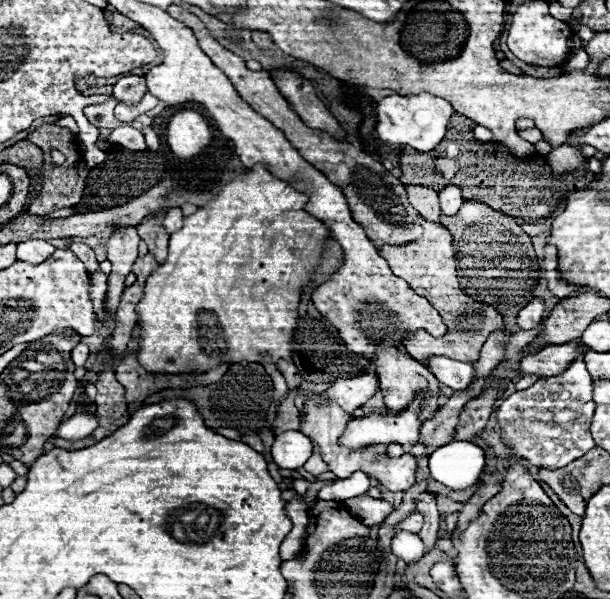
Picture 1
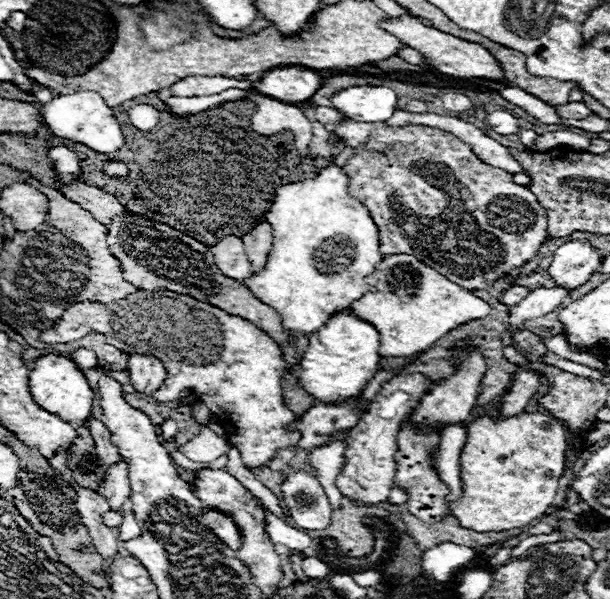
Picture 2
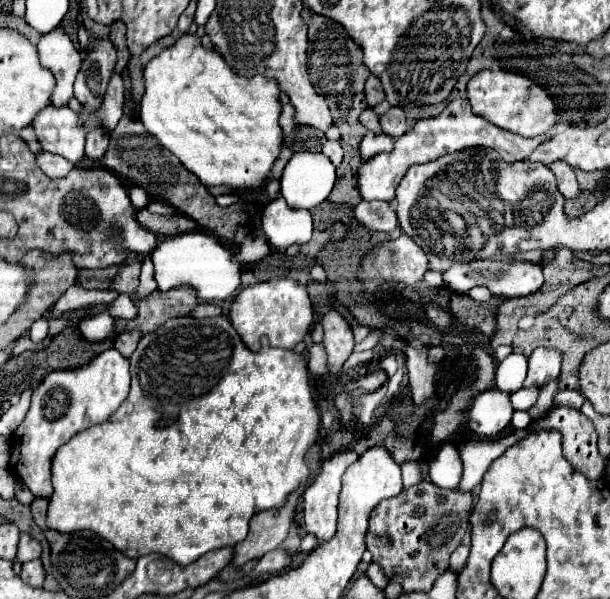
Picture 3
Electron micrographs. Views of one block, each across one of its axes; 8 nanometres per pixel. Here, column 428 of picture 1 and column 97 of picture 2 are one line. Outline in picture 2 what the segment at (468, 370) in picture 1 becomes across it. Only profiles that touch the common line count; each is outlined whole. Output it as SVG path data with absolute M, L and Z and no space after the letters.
M76 350L76 352L72 352L70 356L72 356L72 360L76 360L76 364L78 364L84 372L88 372L88 370L92 370L92 368L100 368L96 354L92 354L92 352L88 352L88 350Z

